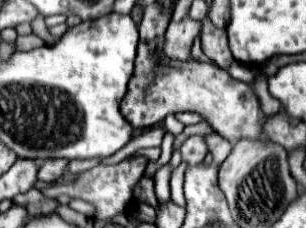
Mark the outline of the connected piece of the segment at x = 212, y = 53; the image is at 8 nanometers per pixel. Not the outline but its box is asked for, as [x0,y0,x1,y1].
[201,18,235,70]

